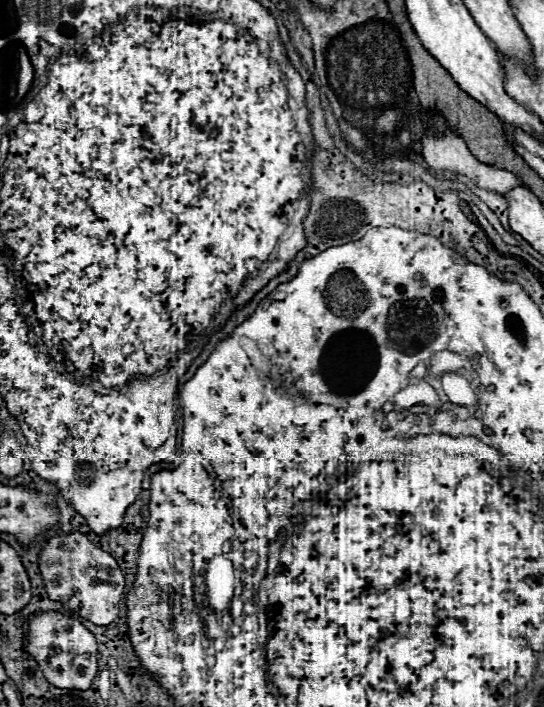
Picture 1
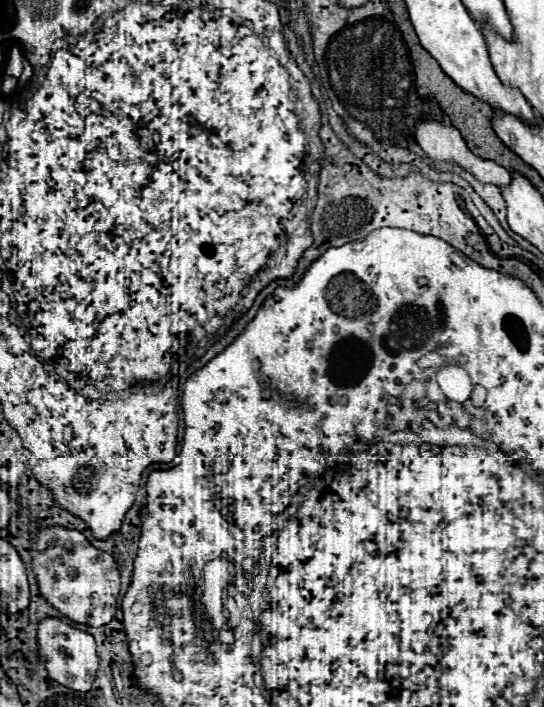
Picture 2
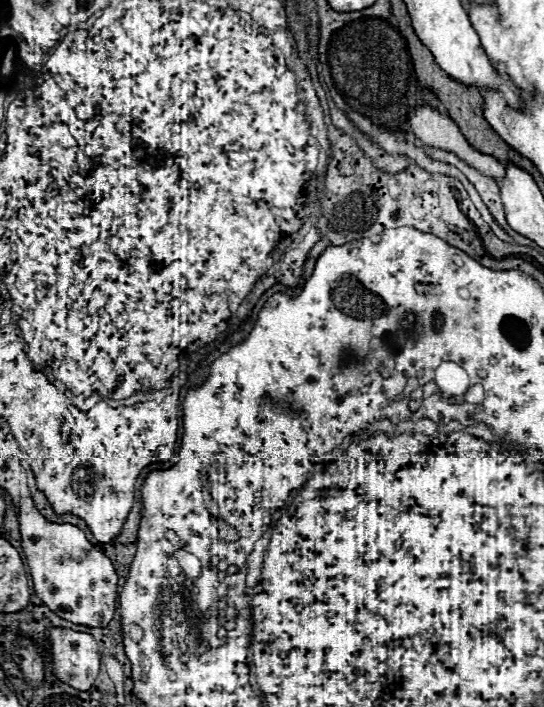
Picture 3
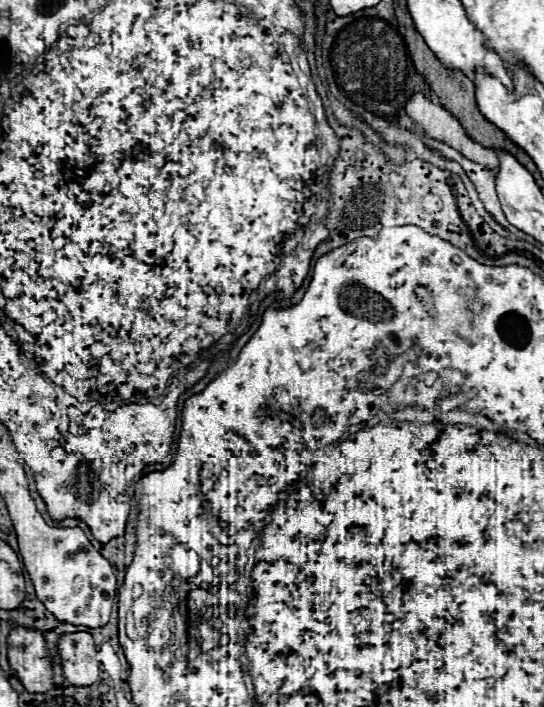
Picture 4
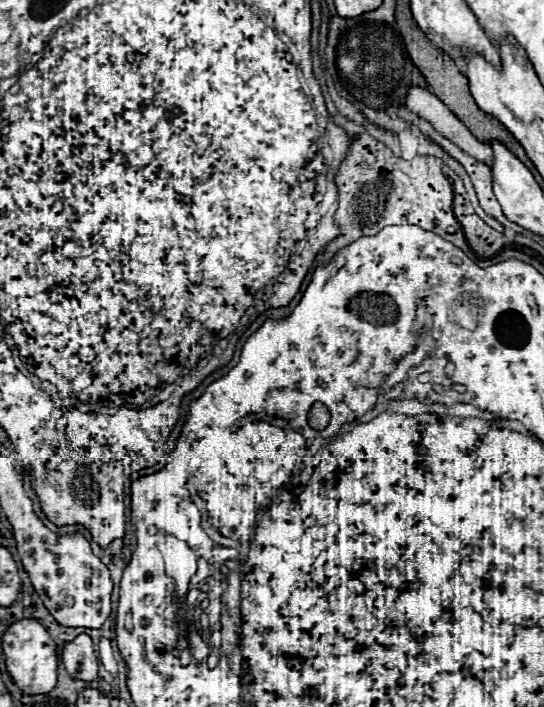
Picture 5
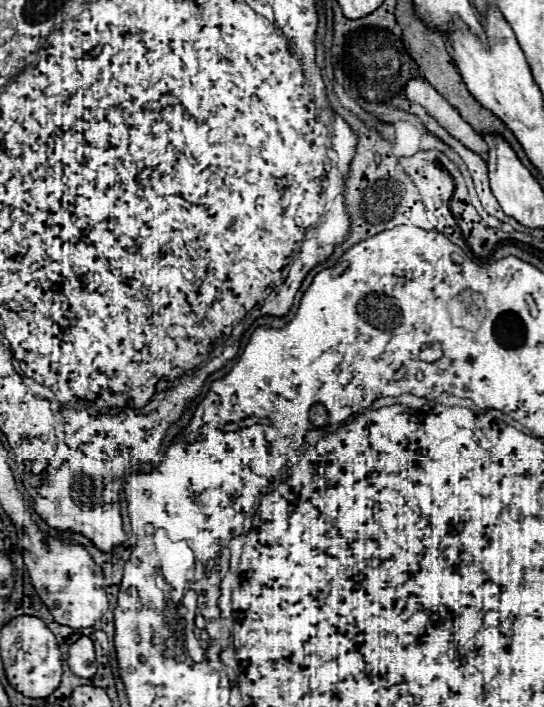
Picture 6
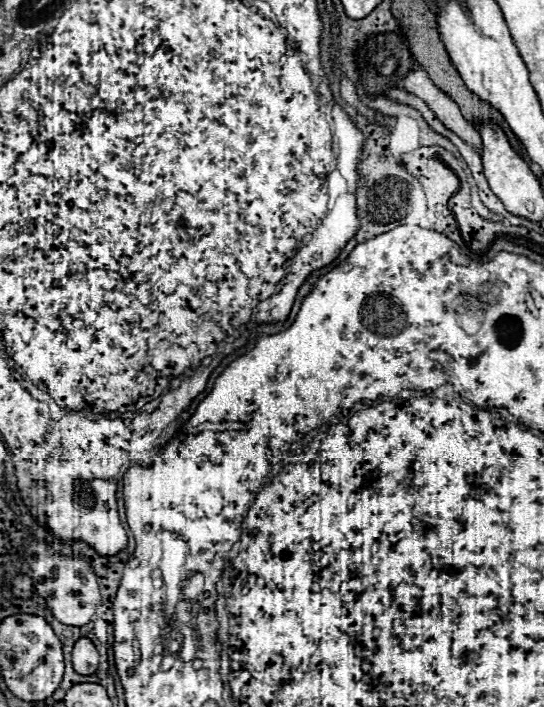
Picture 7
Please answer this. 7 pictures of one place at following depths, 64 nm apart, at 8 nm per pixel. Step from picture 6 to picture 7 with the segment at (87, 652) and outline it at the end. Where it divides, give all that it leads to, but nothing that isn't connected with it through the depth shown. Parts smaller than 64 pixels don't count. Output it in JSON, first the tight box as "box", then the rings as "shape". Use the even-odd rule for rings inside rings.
{"box":[72,638,98,676],"shape":[[[80,638],[72,650],[72,666],[78,674],[90,676],[98,668],[98,650],[90,638]]]}

